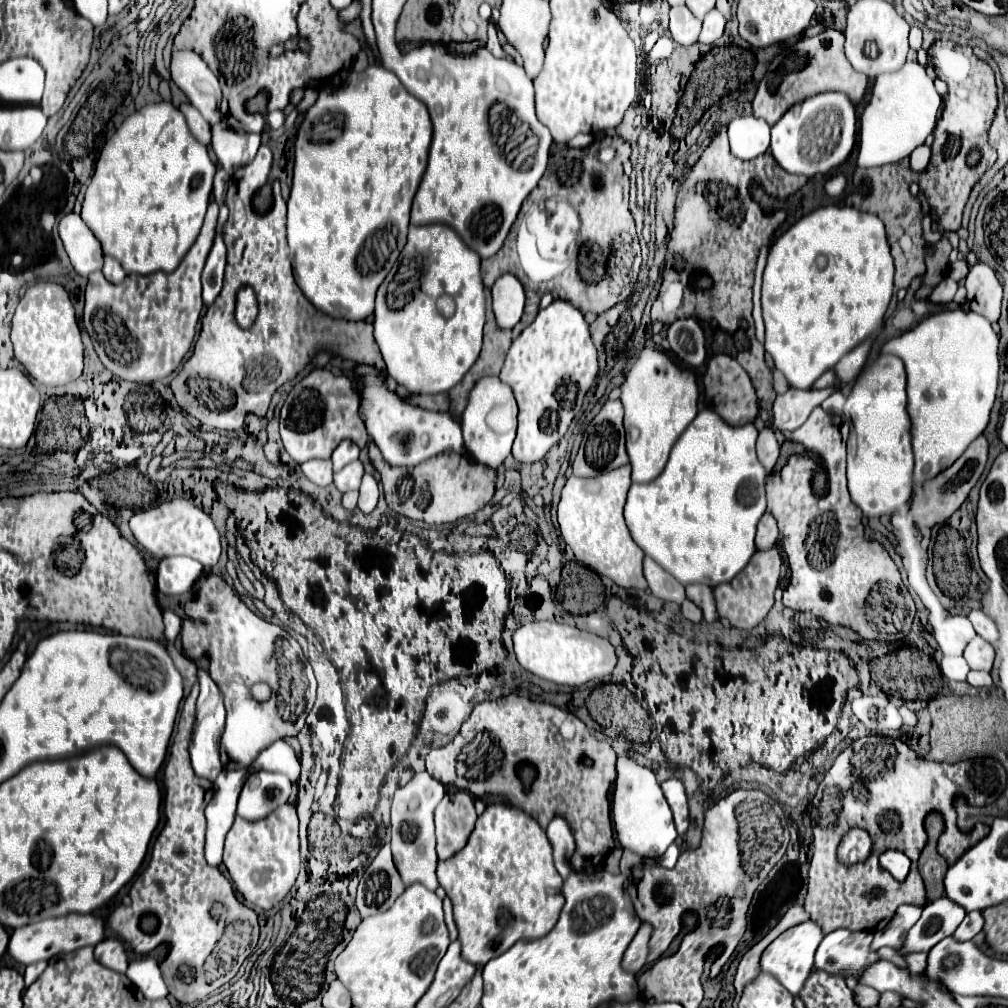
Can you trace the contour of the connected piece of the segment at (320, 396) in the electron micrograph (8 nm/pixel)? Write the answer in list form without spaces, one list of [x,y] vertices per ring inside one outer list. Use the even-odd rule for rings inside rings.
[[[314,369],[306,375],[288,393],[280,413],[280,435],[288,455],[296,463],[304,463],[308,459],[330,459],[332,451],[344,439],[350,439],[364,449],[368,433],[358,413],[358,401],[360,397],[354,391],[352,381],[344,375],[334,375],[326,369]]]

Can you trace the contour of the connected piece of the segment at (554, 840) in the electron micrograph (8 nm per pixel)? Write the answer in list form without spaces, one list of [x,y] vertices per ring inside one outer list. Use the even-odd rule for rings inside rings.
[[[556,817],[556,819],[550,821],[550,825],[546,829],[546,835],[548,835],[548,841],[550,841],[552,851],[554,851],[556,869],[566,879],[566,875],[570,873],[568,859],[572,857],[574,847],[576,847],[574,839],[572,839],[572,833],[570,833],[570,827],[568,827],[568,823],[564,823],[564,819]]]

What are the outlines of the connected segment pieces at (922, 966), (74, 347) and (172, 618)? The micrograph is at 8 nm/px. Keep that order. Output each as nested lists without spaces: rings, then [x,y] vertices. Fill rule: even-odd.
[[[920,952],[916,953],[916,955],[906,955],[904,959],[908,961],[912,975],[918,975],[918,973],[924,973],[924,971],[926,971],[927,953]]]
[[[42,281],[28,287],[26,295],[20,299],[16,313],[12,317],[10,338],[14,343],[16,359],[26,367],[30,377],[34,377],[38,383],[56,387],[60,385],[60,373],[64,373],[64,379],[68,375],[68,383],[82,375],[80,329],[70,295],[62,285]]]
[[[166,609],[164,611],[164,625],[166,625],[164,639],[170,641],[170,643],[174,643],[176,637],[178,637],[178,633],[180,633],[180,617],[176,613],[172,613],[172,611]]]

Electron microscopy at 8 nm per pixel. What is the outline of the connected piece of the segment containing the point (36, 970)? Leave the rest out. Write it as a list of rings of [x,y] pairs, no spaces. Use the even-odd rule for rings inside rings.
[[[44,961],[34,963],[34,965],[28,965],[28,967],[26,967],[26,973],[24,973],[24,981],[26,981],[26,985],[34,983],[34,981],[38,979],[38,975],[40,975],[44,969],[46,969],[46,963],[44,963]]]

